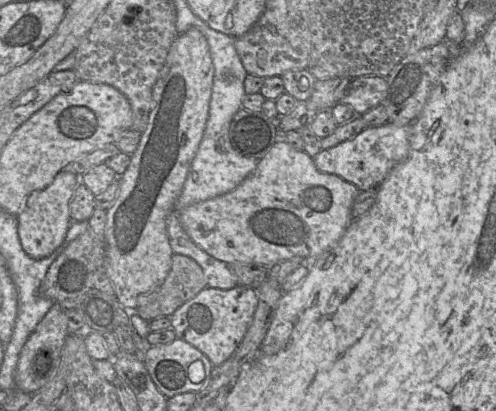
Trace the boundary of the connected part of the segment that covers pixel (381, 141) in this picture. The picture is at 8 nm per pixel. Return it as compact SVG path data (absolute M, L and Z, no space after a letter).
M388 122L379 127L367 127L354 138L321 150L314 158L317 169L339 176L355 185L360 191L376 189L389 172L409 154L409 126Z

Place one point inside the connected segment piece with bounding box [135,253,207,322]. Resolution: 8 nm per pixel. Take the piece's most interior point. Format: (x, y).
(186, 279)

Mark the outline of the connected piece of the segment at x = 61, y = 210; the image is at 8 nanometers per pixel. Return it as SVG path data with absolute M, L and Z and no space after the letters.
M64 169L56 175L49 186L27 197L23 209L17 215L17 228L21 246L29 257L35 260L46 258L64 242L72 222L70 201L79 183L79 175Z

